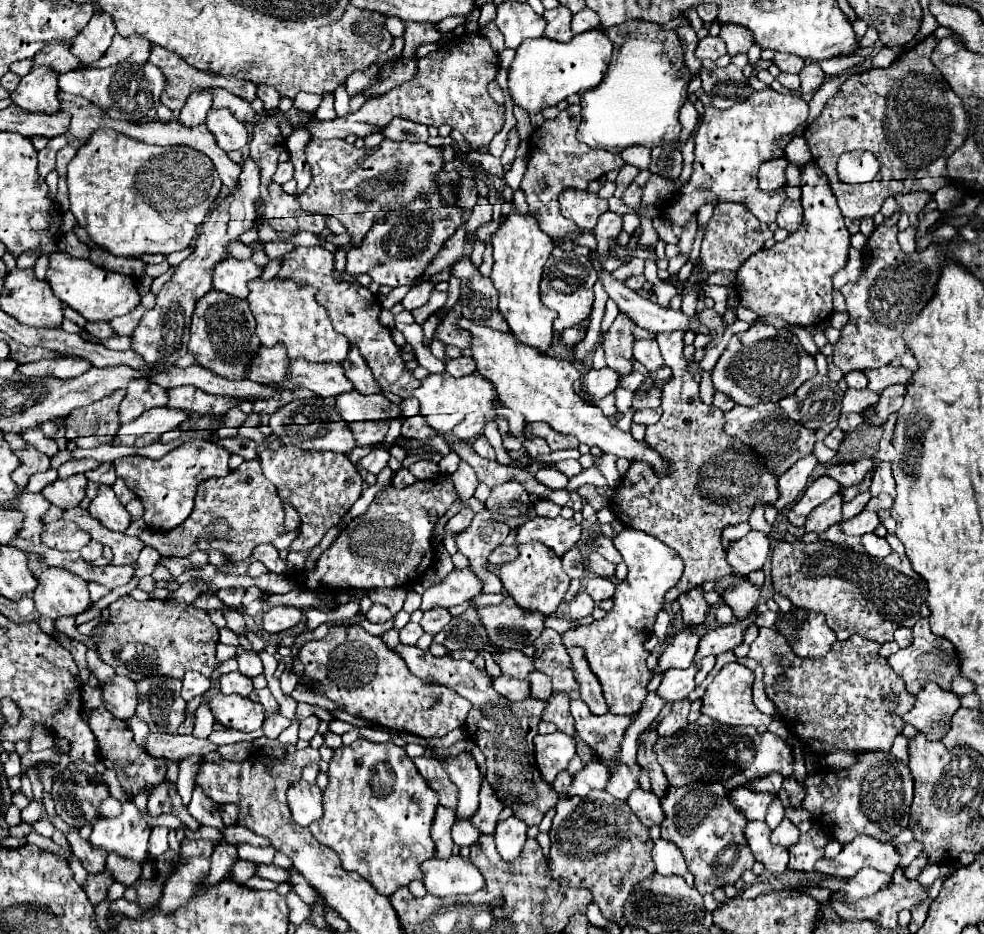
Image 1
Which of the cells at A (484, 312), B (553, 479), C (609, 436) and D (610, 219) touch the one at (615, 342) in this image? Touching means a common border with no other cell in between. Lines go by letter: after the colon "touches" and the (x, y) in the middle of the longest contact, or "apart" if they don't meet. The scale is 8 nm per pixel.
A: apart
B: apart
C: apart
D: apart

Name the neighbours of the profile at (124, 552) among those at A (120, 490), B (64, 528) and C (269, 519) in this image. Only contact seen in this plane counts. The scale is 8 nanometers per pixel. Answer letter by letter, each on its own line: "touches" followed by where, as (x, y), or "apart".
A: apart
B: touches (79, 525)
C: touches (141, 541)

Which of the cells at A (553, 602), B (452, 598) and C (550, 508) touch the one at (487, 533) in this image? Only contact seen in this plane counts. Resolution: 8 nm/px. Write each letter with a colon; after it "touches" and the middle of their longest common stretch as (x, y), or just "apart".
A: touches (501, 583)
B: touches (479, 577)
C: apart

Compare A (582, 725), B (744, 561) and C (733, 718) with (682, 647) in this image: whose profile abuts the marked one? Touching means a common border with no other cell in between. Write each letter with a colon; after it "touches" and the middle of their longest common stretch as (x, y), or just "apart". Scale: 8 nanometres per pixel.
A: apart
B: apart
C: apart

